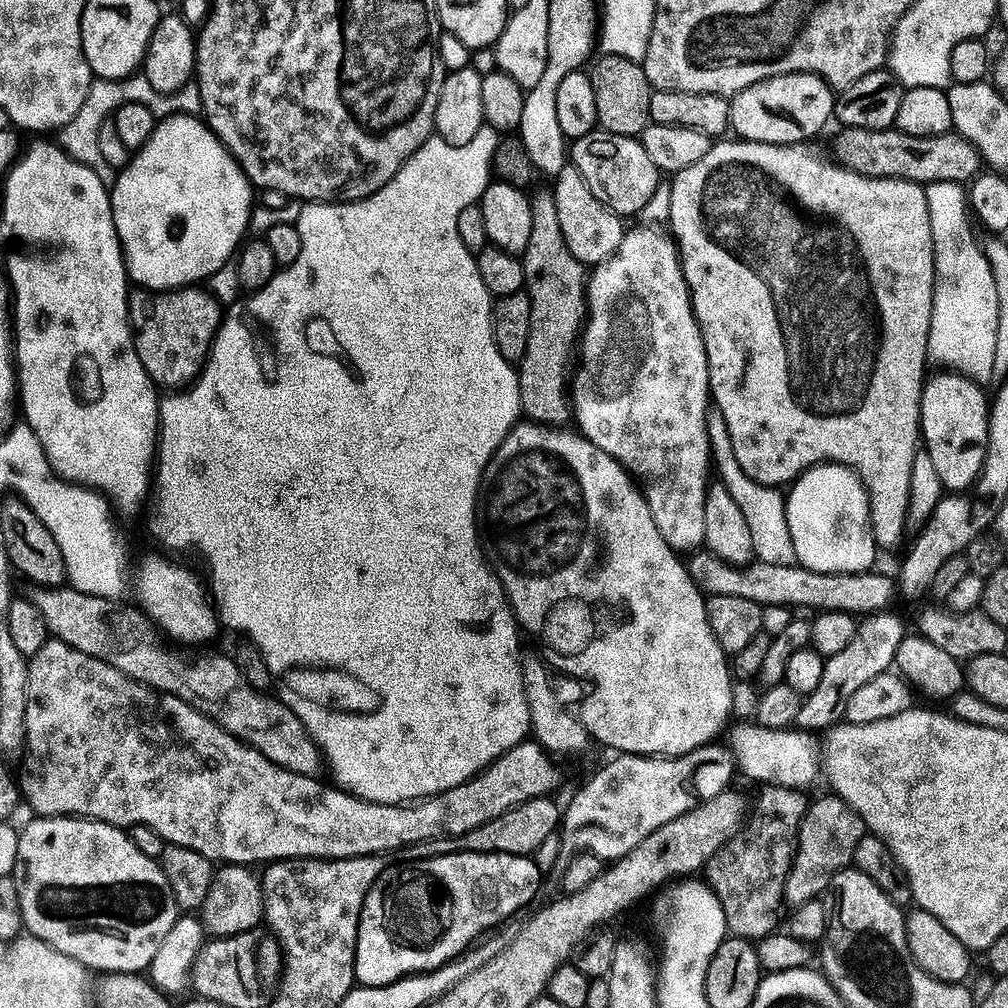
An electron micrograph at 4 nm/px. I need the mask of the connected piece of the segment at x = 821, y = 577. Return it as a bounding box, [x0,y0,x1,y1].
[687,550,898,618]

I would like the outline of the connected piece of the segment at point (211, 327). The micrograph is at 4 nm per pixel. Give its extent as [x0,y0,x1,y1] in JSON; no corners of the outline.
[128,286,226,390]

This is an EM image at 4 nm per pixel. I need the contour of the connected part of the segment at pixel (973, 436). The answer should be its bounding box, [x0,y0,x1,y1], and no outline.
[920,370,990,494]

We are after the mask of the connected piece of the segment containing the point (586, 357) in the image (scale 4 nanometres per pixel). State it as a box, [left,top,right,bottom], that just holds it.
[570,227,713,554]

